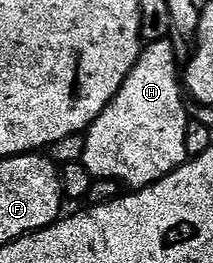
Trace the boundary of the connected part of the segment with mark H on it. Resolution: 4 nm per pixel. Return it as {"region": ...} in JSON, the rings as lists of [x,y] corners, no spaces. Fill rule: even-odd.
{"region":[[[164,38],[148,43],[142,49],[135,68],[131,68],[127,80],[123,80],[111,104],[103,108],[100,116],[85,131],[85,147],[80,162],[85,165],[87,172],[91,172],[93,179],[120,182],[122,187],[130,191],[141,190],[163,180],[163,176],[175,172],[189,158],[187,124],[191,120],[191,114],[185,111],[185,102],[187,103],[187,98],[183,93],[182,79],[179,77],[179,59],[173,51],[172,41]]]}

